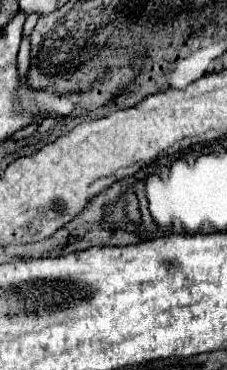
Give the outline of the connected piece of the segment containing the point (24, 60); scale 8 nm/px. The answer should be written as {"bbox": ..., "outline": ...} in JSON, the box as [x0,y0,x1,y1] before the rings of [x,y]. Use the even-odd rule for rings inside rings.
{"bbox":[18,40,30,78],"outline":[[[28,40],[22,42],[20,46],[20,52],[18,52],[18,78],[26,78],[26,72],[28,72],[28,66],[30,66],[30,48],[28,48]]]}

